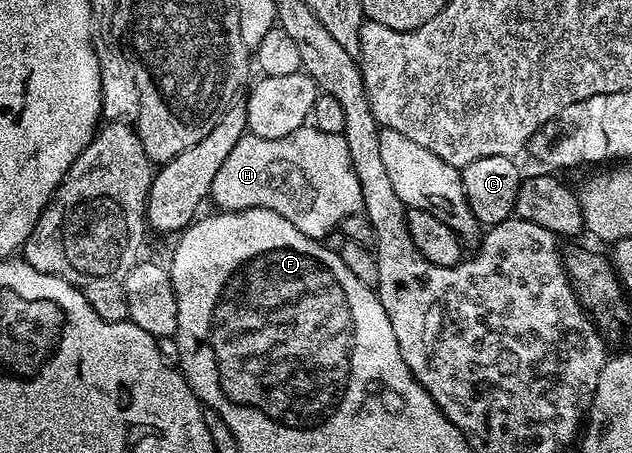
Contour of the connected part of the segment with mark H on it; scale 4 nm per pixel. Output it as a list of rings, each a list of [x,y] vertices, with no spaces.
[[[303,125],[292,131],[292,133],[288,133],[288,135],[274,139],[264,139],[249,133],[245,134],[232,148],[232,152],[230,152],[227,159],[224,160],[222,168],[218,170],[212,183],[210,199],[211,202],[214,201],[219,206],[217,208],[222,211],[247,211],[250,208],[264,208],[270,212],[278,213],[280,217],[291,222],[293,228],[299,229],[300,233],[304,233],[304,235],[310,239],[320,241],[327,238],[326,235],[332,229],[334,231],[336,228],[339,228],[344,218],[362,211],[363,189],[360,187],[360,181],[359,177],[356,175],[355,167],[352,165],[351,150],[348,149],[346,136],[343,135],[343,133],[324,133],[323,130],[318,130],[312,125]]]

